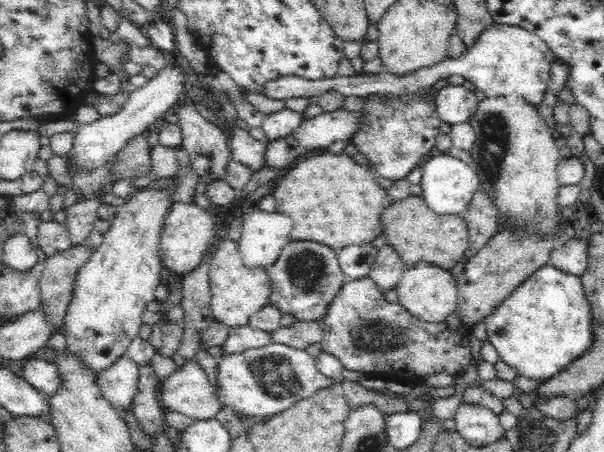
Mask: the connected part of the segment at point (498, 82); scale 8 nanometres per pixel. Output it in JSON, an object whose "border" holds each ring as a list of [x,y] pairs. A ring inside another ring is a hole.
{"border":[[[495,22],[490,25],[490,28],[483,30],[478,36],[478,40],[459,57],[448,57],[434,66],[424,67],[405,75],[395,75],[385,70],[377,74],[365,73],[352,76],[352,78],[336,74],[332,78],[316,81],[304,80],[297,76],[282,76],[276,80],[265,82],[257,90],[257,93],[264,98],[270,98],[270,100],[319,97],[330,91],[338,91],[345,97],[352,95],[365,97],[373,92],[386,94],[416,92],[419,88],[432,86],[434,82],[444,80],[448,76],[463,76],[468,82],[475,84],[477,90],[483,92],[486,98],[520,96],[537,107],[548,90],[549,72],[554,58],[554,53],[534,33],[528,32],[525,28]]]}

